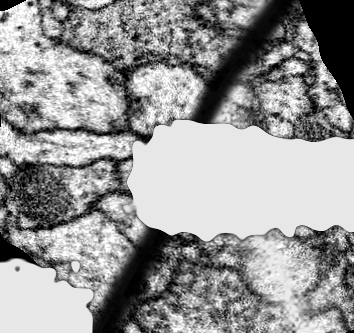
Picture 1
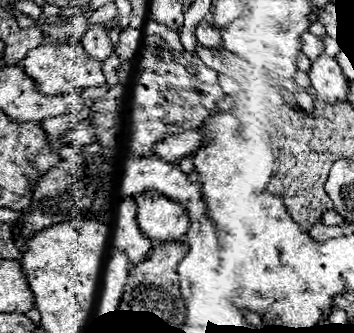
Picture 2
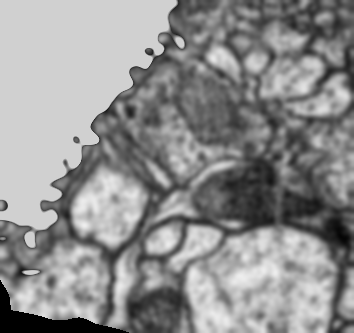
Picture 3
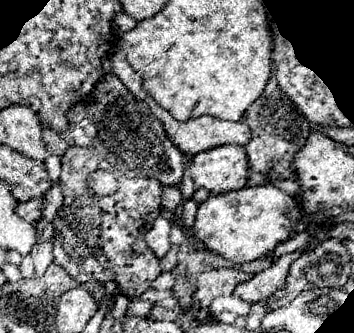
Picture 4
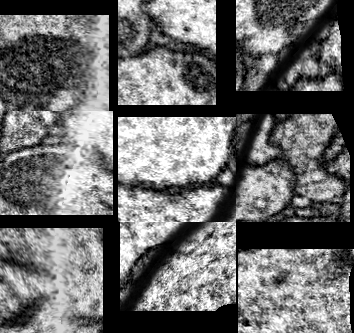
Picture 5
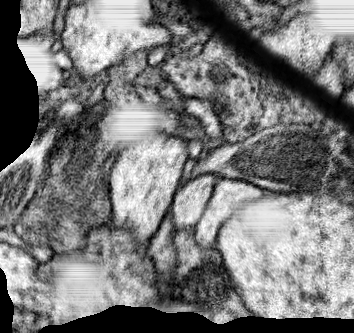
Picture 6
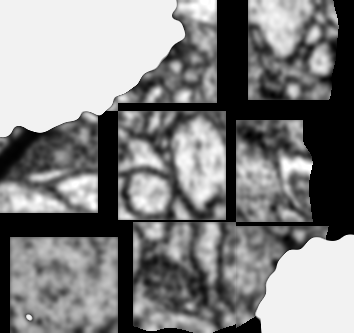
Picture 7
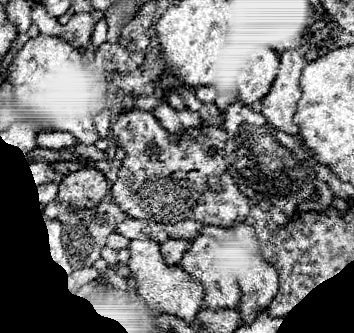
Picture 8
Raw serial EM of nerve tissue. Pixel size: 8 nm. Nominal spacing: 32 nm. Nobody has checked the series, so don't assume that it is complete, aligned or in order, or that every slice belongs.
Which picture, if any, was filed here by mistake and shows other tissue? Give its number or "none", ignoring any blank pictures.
5

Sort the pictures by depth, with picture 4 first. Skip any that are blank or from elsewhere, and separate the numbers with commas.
4, 8, 6, 7, 3, 2, 1

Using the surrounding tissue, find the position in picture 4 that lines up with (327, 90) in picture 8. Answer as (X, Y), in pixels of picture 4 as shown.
(215, 90)

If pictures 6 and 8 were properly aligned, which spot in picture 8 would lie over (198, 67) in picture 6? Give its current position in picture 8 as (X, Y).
(136, 141)

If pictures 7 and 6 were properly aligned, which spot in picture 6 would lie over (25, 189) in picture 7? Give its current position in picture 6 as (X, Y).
(291, 198)

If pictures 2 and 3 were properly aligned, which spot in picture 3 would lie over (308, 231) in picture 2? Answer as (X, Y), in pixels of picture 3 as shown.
(23, 264)

